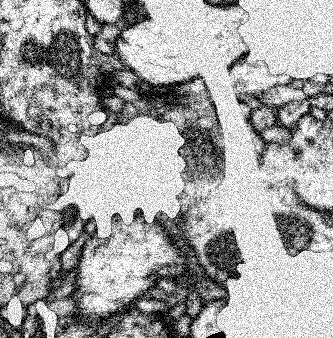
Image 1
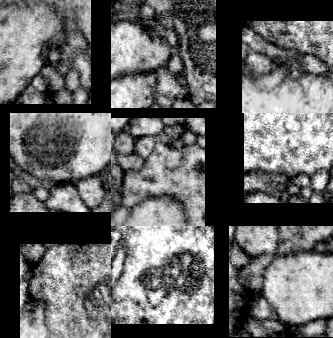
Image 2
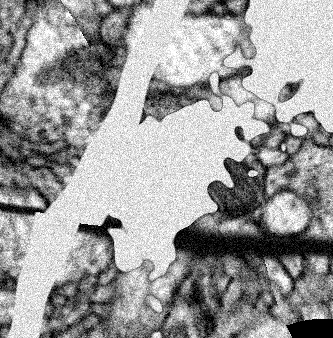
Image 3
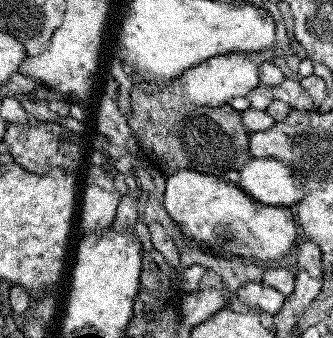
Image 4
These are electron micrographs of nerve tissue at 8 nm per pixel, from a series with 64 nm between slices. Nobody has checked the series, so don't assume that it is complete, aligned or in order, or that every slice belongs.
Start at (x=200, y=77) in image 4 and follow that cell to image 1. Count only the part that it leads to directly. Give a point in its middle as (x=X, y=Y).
(x=259, y=71)

